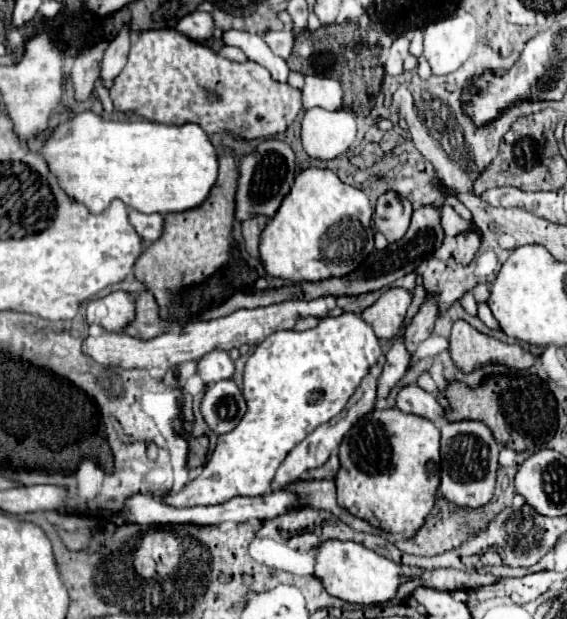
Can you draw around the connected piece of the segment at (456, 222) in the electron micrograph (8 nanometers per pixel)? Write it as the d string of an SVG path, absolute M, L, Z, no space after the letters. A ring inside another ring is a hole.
M443 204L443 206L439 208L439 212L441 212L441 226L443 226L445 234L449 234L449 236L457 236L459 232L465 232L465 230L475 228L473 222L463 220L463 218L453 210L453 206L449 206L449 204Z

